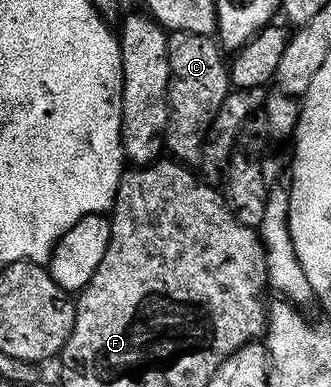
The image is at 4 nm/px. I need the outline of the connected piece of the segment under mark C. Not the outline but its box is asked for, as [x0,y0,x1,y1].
[167,30,231,164]

